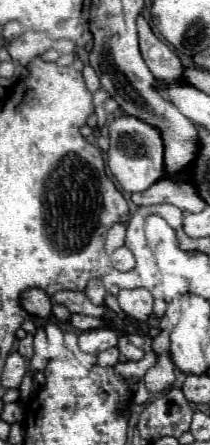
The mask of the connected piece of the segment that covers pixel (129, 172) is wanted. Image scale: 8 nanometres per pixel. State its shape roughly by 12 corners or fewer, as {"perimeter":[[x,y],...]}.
{"perimeter":[[130,117],[108,127],[108,167],[126,193],[164,163],[160,131]]}

